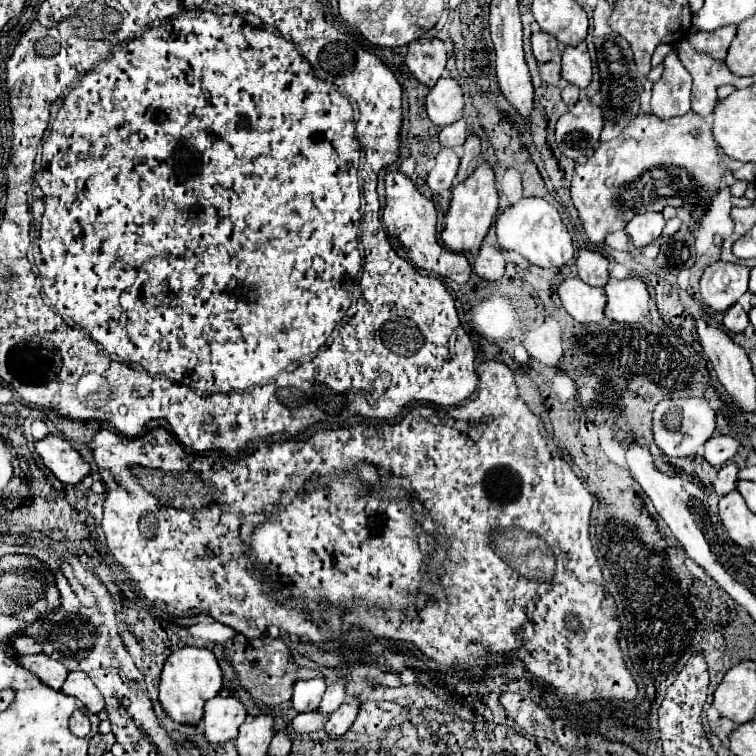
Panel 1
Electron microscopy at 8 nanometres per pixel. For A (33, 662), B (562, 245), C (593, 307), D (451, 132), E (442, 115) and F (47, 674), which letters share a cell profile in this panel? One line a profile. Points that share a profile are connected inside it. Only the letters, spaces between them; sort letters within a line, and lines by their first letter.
A F
B
C
D
E

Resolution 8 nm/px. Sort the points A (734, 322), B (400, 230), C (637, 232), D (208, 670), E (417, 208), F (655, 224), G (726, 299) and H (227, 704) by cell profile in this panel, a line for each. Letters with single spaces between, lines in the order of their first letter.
A
B E
C F
D
G
H

